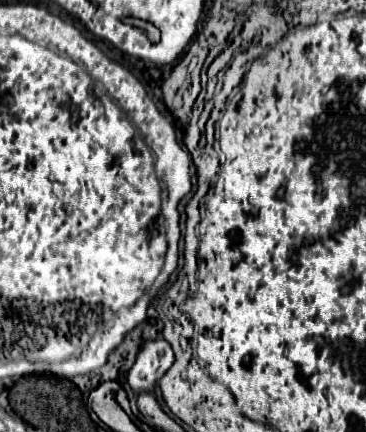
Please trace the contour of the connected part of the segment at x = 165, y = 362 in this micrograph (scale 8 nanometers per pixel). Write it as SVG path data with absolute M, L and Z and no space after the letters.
M163 339L145 341L137 351L135 363L127 375L127 381L135 393L149 391L155 387L157 379L173 365L173 349Z

